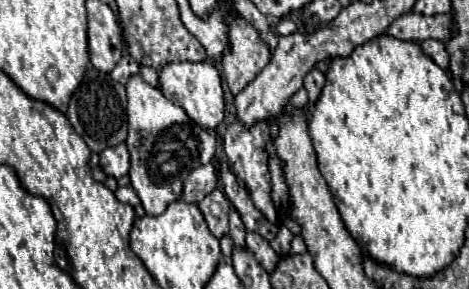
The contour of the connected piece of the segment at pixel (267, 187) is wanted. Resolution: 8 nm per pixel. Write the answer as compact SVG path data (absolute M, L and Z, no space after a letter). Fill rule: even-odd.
M233 121L227 127L227 133L223 137L223 147L229 159L229 165L233 169L233 173L237 175L237 179L241 179L245 183L245 187L249 189L249 195L255 203L255 207L271 221L277 223L277 209L271 201L271 177L269 177L269 169L267 169L267 151L265 145L269 141L269 129L267 129L267 121L259 121L253 127L245 127L239 121Z

